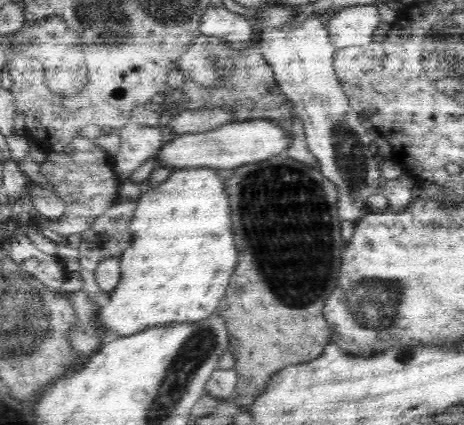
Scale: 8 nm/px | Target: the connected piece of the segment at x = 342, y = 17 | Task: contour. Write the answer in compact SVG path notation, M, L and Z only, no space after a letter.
M377 6L342 7L326 19L331 44L336 49L366 46L374 40L374 30L381 21Z

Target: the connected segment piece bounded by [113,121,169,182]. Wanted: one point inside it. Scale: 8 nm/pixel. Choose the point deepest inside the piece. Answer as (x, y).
(138, 143)

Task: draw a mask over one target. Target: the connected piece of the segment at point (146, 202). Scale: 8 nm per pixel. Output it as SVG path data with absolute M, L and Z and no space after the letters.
M174 169L163 184L139 196L134 216L130 220L131 243L119 256L120 280L109 294L110 302L98 308L98 322L104 332L112 330L120 336L130 336L151 327L198 322L216 313L215 310L230 284L232 268L236 264L236 250L232 244L234 238L230 238L230 204L228 196L224 194L226 180L225 176L220 176L220 172L224 171Z

